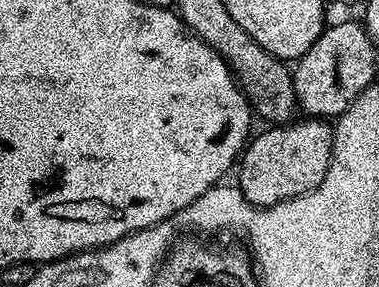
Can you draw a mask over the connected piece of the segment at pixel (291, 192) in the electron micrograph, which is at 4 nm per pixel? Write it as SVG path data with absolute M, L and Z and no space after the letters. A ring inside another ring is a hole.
M306 117L305 122L294 120L284 126L270 125L261 135L246 145L236 171L241 195L253 206L274 206L283 200L303 196L327 176L333 151L333 126L328 121Z

